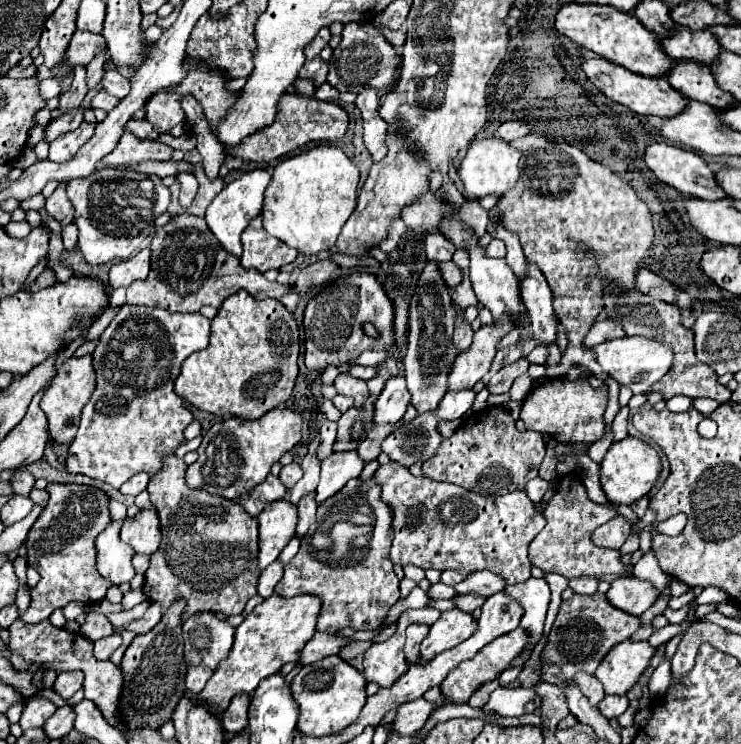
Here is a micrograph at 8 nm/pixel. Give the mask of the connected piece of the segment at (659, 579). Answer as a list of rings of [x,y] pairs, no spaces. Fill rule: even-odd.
[[[652,548],[634,565],[633,575],[651,582],[658,589],[658,597],[664,593],[664,589],[672,581],[672,577],[660,568]]]

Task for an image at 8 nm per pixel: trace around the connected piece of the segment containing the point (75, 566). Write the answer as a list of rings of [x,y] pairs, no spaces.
[[[48,483],[46,489],[50,491],[48,505],[26,537],[28,565],[36,567],[40,581],[30,589],[32,601],[22,613],[24,623],[44,621],[54,609],[70,601],[98,603],[110,587],[110,581],[102,579],[96,571],[96,537],[112,521],[108,509],[110,497],[102,489],[76,483]]]

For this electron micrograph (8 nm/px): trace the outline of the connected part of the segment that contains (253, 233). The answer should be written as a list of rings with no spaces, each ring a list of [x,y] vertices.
[[[254,217],[250,221],[248,229],[242,233],[242,245],[244,253],[240,257],[240,265],[244,269],[280,269],[282,265],[288,265],[296,259],[298,251],[290,249],[284,241],[278,241],[276,237],[270,237],[266,229],[262,227],[262,217]]]

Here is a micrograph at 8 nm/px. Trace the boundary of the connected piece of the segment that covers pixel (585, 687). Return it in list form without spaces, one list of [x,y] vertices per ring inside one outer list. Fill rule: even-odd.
[[[586,673],[578,675],[578,677],[576,677],[576,681],[578,681],[578,685],[580,685],[582,693],[588,697],[590,705],[598,709],[598,703],[600,703],[600,701],[604,699],[604,695],[606,695],[606,693],[604,693],[604,689],[602,689],[602,683],[600,683],[594,675],[586,675]]]

